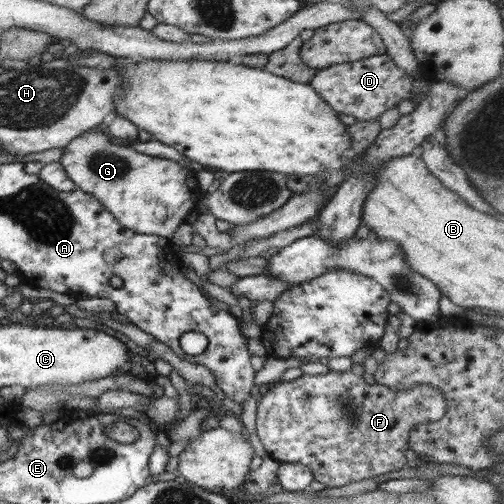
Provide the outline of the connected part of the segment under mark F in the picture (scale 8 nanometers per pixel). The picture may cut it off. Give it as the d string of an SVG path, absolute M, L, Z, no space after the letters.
M330 370L325 375L302 374L292 381L280 381L265 388L256 410L256 432L270 457L281 463L303 464L314 473L314 480L327 487L380 476L392 470L408 469L404 454L410 428L418 423L437 421L446 413L446 398L432 384L416 384L406 390L392 390L375 382L368 384L350 371Z

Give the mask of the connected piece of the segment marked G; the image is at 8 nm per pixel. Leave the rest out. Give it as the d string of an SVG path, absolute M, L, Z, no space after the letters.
M90 130L73 138L64 148L59 163L77 189L94 195L106 207L114 218L130 230L140 234L156 234L170 239L172 234L186 223L186 216L192 210L198 210L198 200L202 194L197 174L192 169L166 158L156 158L136 151L103 131Z

